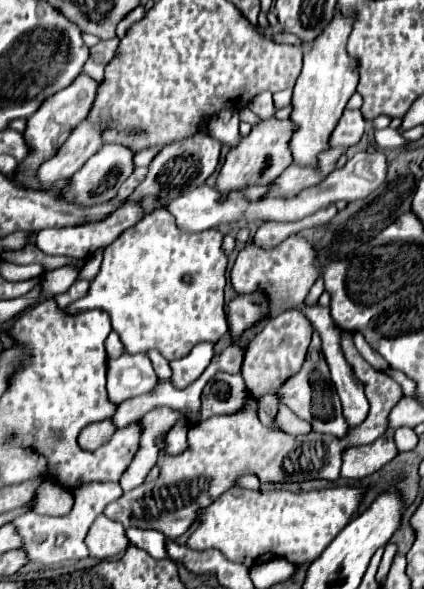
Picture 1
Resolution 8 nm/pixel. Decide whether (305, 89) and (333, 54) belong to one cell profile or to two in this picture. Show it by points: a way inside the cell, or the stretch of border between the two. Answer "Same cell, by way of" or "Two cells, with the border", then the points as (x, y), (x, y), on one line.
Same cell, by way of (324, 77)

